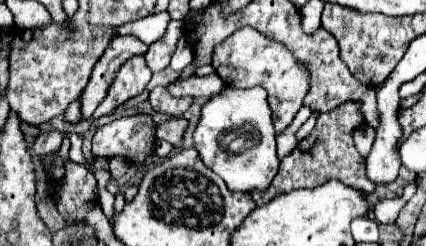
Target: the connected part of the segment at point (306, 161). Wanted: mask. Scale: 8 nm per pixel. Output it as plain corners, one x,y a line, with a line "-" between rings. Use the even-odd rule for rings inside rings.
345,101
329,113
321,113
315,129
305,139
301,139
297,143
297,147
281,161
281,171
275,175
269,189
265,193
263,191
251,193
253,199
257,201
257,205
265,205
273,197
277,197
281,193
289,193
293,189
303,189
303,187
313,189
329,179
339,179
355,189
373,193
377,185
365,175
365,159
361,159
361,155
357,153
355,143
353,143
353,131
365,125
365,117
361,115
359,107
361,107
359,103

